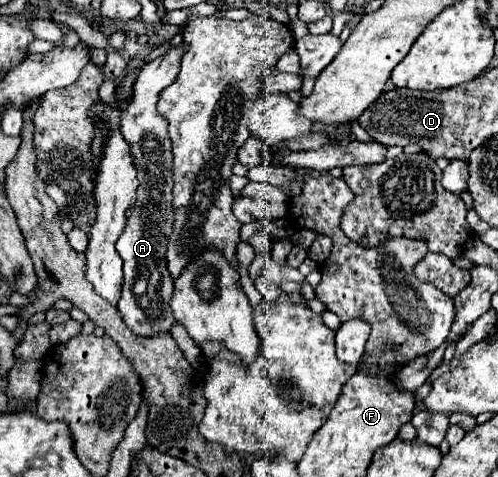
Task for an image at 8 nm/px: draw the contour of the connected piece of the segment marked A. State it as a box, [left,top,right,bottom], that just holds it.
[117,43,185,337]

